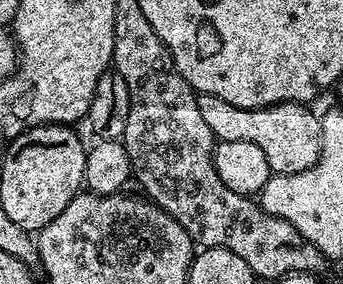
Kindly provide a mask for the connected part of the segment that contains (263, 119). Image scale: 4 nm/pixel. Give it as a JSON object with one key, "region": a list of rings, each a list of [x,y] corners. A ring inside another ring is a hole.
{"region":[[[203,94],[197,95],[196,101],[202,119],[206,126],[210,126],[217,141],[254,142],[254,146],[259,146],[262,154],[266,154],[266,162],[270,162],[273,173],[282,176],[298,174],[302,170],[310,170],[318,162],[322,150],[322,120],[311,112],[308,104],[271,104],[269,108],[243,108],[230,106],[230,102],[222,102],[222,98]]]}

